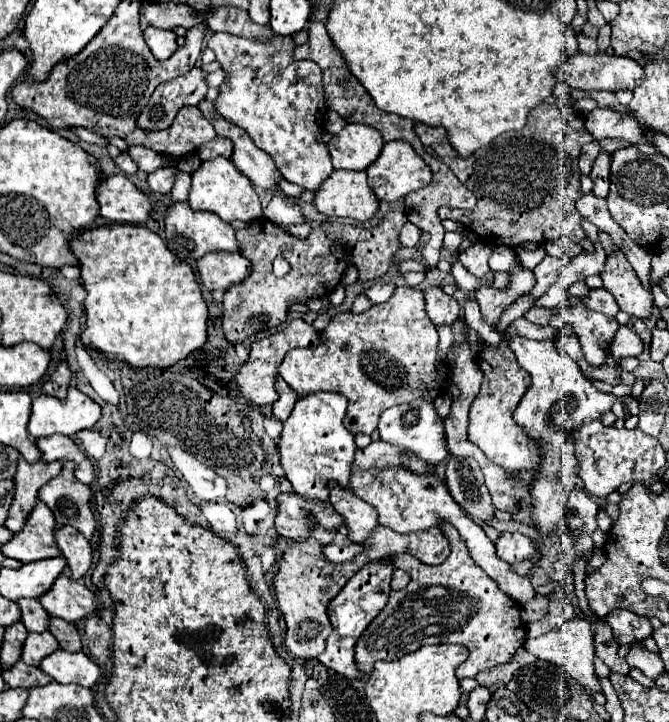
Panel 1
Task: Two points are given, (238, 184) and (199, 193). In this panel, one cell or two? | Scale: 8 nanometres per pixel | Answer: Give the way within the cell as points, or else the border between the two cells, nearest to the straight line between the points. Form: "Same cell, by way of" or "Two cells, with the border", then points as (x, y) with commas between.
Same cell, by way of (214, 193)

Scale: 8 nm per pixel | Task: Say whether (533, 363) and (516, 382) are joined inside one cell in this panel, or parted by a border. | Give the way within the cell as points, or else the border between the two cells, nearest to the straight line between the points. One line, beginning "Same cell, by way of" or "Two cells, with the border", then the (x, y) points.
Two cells, with the border (504, 341), (509, 345), (513, 354), (515, 354), (519, 366), (526, 370), (531, 377), (531, 385), (514, 413), (514, 419), (518, 422)

